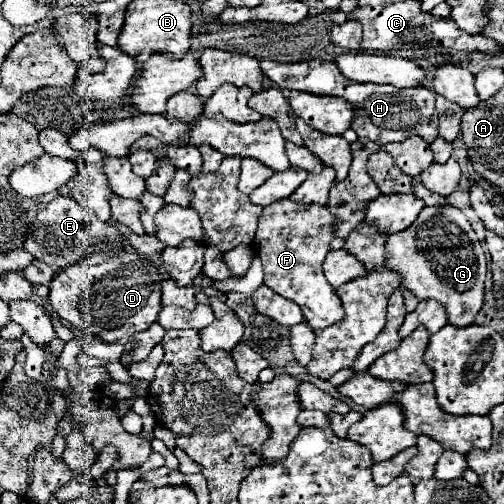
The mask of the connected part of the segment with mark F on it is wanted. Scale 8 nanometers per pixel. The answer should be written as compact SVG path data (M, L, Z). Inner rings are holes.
M289 197L279 199L267 207L259 217L255 235L257 255L265 269L265 285L275 293L299 303L305 321L317 331L343 319L345 309L337 291L323 275L323 261L335 239L335 217L327 205L297 203Z

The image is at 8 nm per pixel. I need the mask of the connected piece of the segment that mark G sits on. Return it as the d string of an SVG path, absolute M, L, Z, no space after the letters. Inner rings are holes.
M435 205L425 207L419 217L399 233L387 235L385 241L385 265L399 273L401 287L415 293L417 299L437 299L449 315L449 323L455 327L467 327L473 323L477 311L483 305L483 283L485 283L485 255L479 245L479 239L475 231L471 229L471 223L467 221L465 213L453 205Z

